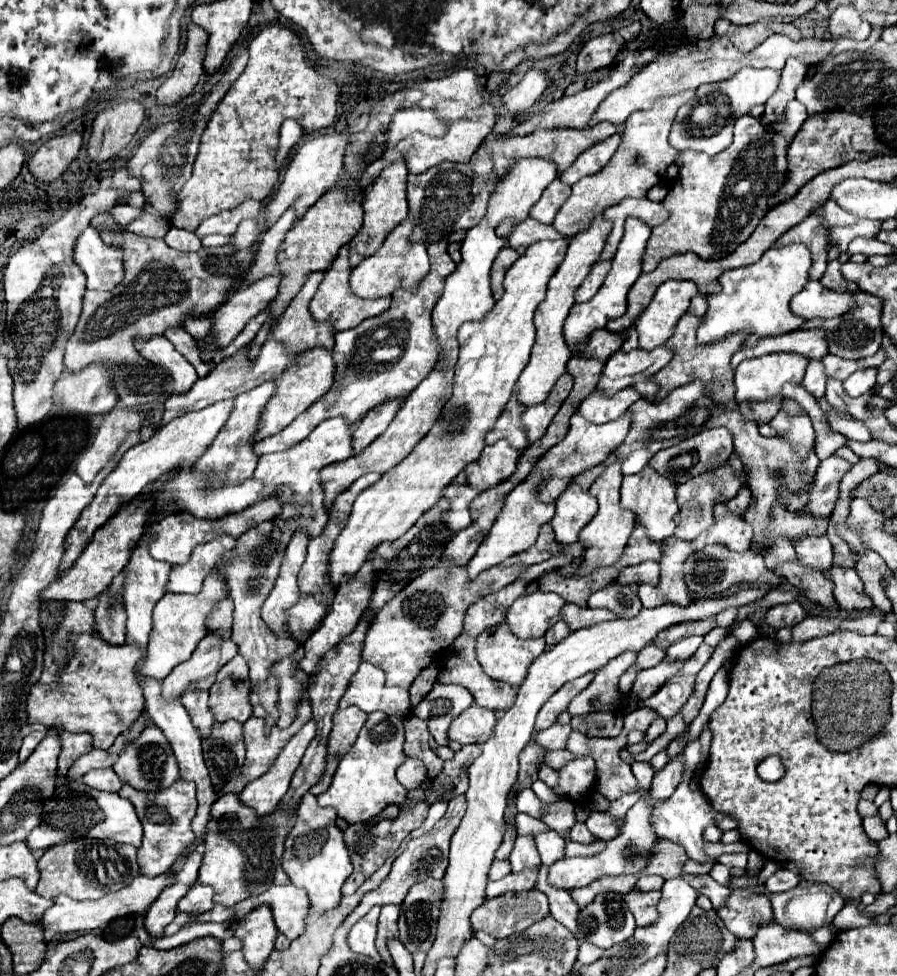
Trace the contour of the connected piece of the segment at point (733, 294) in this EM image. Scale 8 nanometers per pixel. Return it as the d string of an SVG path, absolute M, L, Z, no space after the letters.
M791 243L791 245L771 247L763 255L763 259L759 259L753 265L723 273L719 279L723 287L721 293L707 297L709 309L705 313L705 323L697 329L697 343L711 343L723 339L733 331L743 331L743 329L751 329L751 337L749 341L745 341L745 345L757 343L757 339L763 337L795 331L803 323L803 319L797 319L791 313L789 301L809 281L811 263L813 261L809 247L803 243Z

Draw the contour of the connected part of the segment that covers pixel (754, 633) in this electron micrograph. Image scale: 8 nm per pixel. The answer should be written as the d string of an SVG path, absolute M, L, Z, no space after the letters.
M745 619L745 621L741 621L737 627L733 627L733 633L731 633L741 645L745 645L745 643L751 643L753 639L757 639L759 637L759 631L757 631L757 627L753 625L753 623L749 623L749 619Z

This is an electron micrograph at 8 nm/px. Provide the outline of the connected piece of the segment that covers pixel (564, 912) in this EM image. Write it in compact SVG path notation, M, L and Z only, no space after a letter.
M541 864L537 882L533 889L539 889L539 891L543 891L549 897L549 911L551 911L551 915L559 923L563 923L579 941L583 941L583 935L581 935L581 931L577 927L577 915L579 915L577 905L573 903L569 891L556 889L548 883L548 873L549 867Z

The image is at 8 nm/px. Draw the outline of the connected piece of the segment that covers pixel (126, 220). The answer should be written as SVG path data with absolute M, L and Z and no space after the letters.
M117 205L117 207L113 209L113 217L115 217L115 221L117 221L121 227L129 225L133 219L139 219L141 215L143 215L141 209L135 209L135 207L131 207L131 205Z

